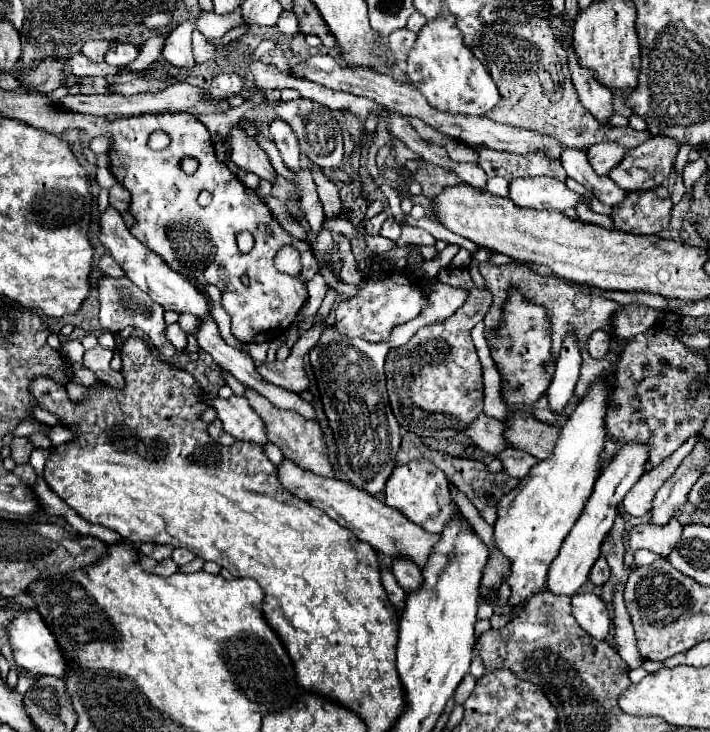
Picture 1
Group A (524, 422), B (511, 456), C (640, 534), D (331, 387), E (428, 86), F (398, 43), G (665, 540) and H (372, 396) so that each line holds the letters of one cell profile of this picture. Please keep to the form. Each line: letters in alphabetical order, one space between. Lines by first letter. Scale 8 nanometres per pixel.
A
B
C G
D H
E
F

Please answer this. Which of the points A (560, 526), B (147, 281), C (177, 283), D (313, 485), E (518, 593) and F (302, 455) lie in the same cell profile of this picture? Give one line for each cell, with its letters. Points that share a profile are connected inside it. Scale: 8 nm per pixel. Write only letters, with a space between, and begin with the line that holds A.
A E
B C
D
F

